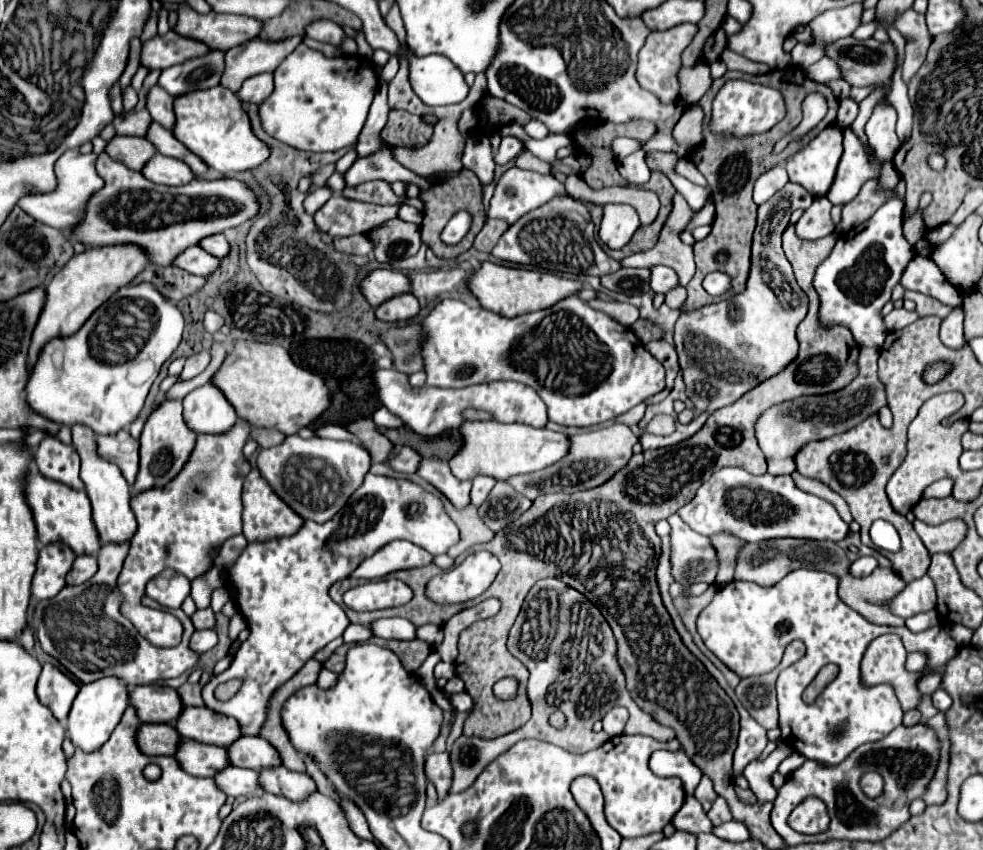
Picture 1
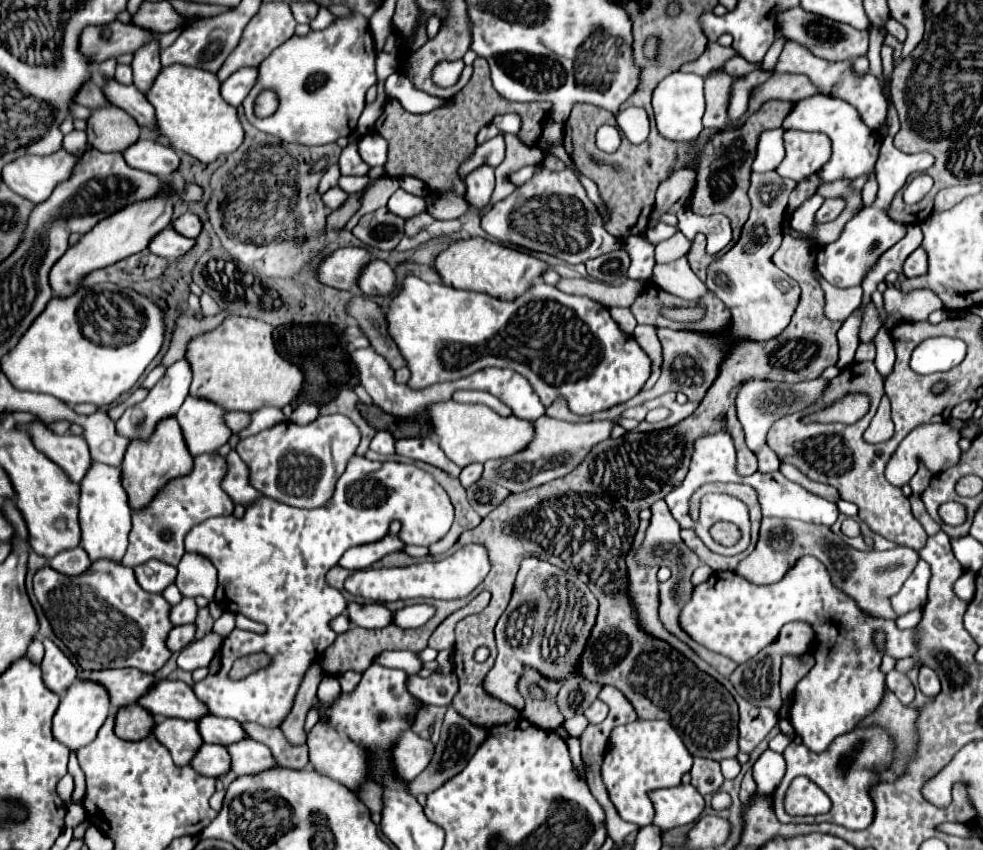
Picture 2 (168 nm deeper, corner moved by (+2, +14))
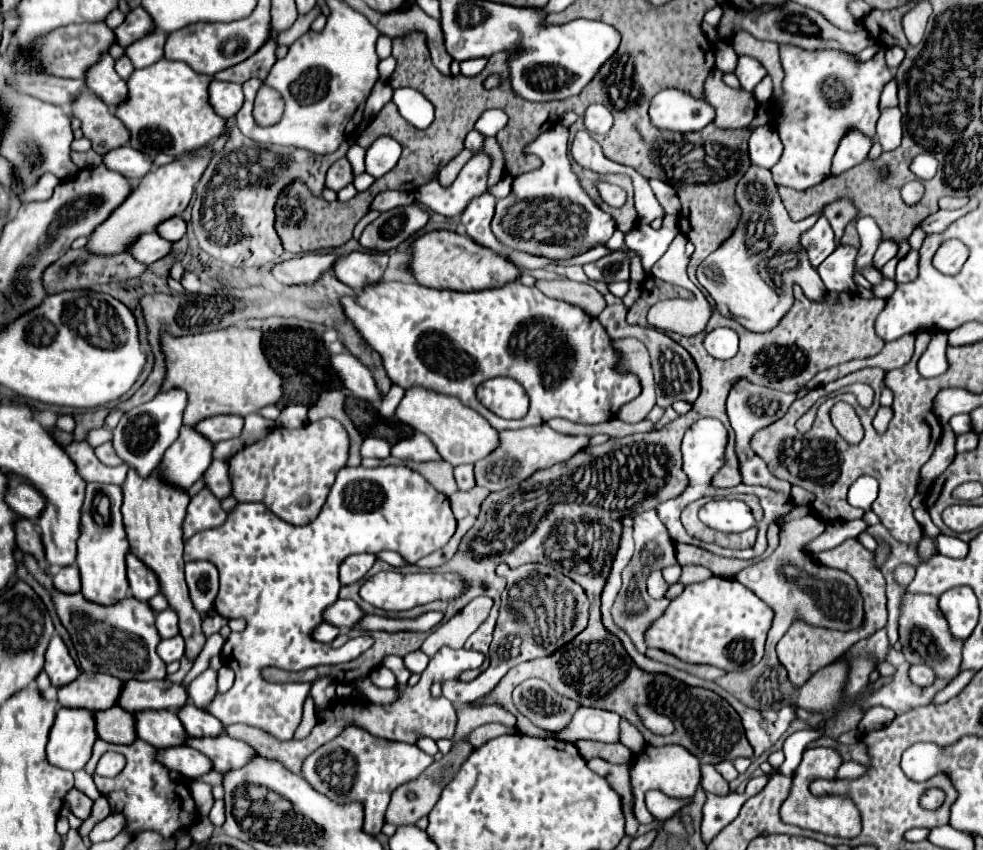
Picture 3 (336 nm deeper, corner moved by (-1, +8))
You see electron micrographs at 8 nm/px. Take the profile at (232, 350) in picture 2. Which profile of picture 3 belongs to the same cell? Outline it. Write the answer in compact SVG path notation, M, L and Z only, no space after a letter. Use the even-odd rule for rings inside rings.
M230 326L224 330L182 338L164 334L162 350L168 366L162 390L182 388L188 394L184 424L198 424L220 414L248 416L276 404L284 396L284 380L264 356L260 330Z

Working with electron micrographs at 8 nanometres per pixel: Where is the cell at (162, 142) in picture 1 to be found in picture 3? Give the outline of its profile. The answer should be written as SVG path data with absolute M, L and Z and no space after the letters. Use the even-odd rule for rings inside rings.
M104 54L102 60L86 72L86 86L90 92L100 96L112 110L116 110L118 104L124 104L128 96L126 82L116 74L114 58L110 54Z

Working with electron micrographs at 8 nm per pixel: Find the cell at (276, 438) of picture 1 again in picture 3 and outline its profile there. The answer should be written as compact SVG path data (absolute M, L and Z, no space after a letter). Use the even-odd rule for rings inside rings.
M212 416L208 420L198 422L196 430L202 432L212 442L222 442L240 436L242 426L244 426L242 416Z

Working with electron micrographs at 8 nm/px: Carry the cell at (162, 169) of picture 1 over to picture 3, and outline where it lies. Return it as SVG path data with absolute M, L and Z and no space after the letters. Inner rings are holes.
M122 146L122 148L110 150L108 154L104 154L104 164L110 170L120 172L134 184L138 184L138 180L142 180L142 176L146 176L154 166L152 160L144 152L138 152L132 146Z

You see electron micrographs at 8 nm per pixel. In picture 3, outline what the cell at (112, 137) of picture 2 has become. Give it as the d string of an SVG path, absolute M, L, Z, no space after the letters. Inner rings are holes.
M82 92L72 108L74 116L82 122L82 132L92 142L94 152L106 154L130 142L130 132L126 132L124 124L92 92Z

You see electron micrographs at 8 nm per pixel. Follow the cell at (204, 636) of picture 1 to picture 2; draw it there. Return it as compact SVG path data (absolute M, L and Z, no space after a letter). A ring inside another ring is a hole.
M193 624L175 626L167 636L167 648L171 652L181 652L189 642L193 642L193 636L195 636L195 626Z

